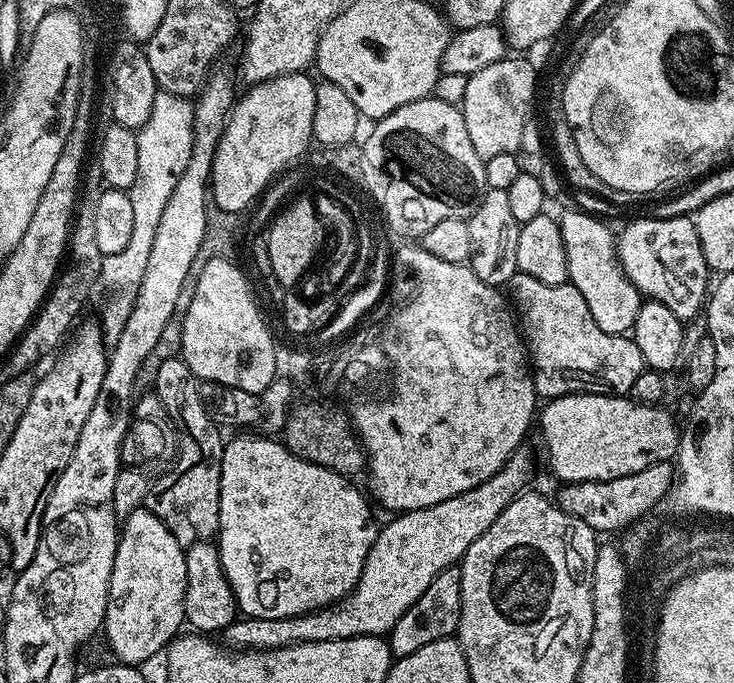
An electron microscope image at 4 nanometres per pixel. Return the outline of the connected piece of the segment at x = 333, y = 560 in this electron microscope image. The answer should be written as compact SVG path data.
M236 434L236 437L231 441L230 439L225 443L224 453L222 454L222 462L220 463L220 531L218 533L218 547L220 550L220 561L222 562L222 570L226 574L226 578L230 582L232 587L232 593L236 599L237 609L245 617L248 618L290 618L291 616L301 616L307 612L317 612L320 608L331 608L333 604L338 603L340 600L343 600L345 596L354 590L354 586L358 582L358 578L362 574L364 569L364 563L366 558L370 554L370 546L374 541L376 541L376 533L378 531L378 523L372 517L372 508L373 505L370 503L369 497L365 495L363 491L359 492L355 488L353 481L349 477L338 474L334 470L330 470L326 466L318 466L314 462L306 462L306 458L298 458L295 454L290 451L279 439L273 438L268 434L259 434L260 436L246 436L250 434Z

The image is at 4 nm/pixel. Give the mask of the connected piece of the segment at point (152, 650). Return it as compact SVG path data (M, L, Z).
M143 506L123 517L118 532L114 570L110 574L108 605L102 636L108 639L112 652L121 664L144 666L151 656L165 651L185 627L186 594L185 549L166 530L155 514Z

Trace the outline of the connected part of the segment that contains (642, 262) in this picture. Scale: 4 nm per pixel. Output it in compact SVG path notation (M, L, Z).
M691 215L630 221L615 237L614 255L641 297L670 306L679 320L685 322L701 315L710 292L710 269Z

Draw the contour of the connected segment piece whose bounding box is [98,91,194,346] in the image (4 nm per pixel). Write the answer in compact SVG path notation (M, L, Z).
M157 91L150 118L136 132L138 178L127 189L130 206L134 209L134 231L130 233L129 244L120 253L104 257L100 271L99 287L108 291L104 313L98 316L105 345L118 342L118 334L122 334L122 326L132 313L136 291L142 282L142 274L146 272L146 261L150 258L150 250L154 250L154 234L158 234L162 210L166 210L166 202L170 202L170 194L174 194L174 186L178 186L178 178L182 178L182 170L186 170L186 162L190 162L194 146L193 122L194 104L191 99Z

